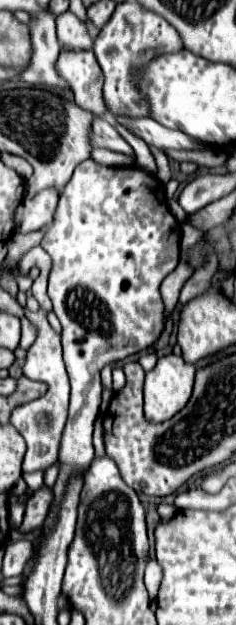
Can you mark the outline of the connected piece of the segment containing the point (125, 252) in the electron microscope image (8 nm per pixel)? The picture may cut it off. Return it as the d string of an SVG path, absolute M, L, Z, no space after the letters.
M93 159L81 161L71 181L65 185L59 205L55 209L53 221L45 227L45 235L41 239L41 247L51 255L53 267L49 275L49 297L53 301L53 311L57 313L61 327L63 327L63 359L71 379L71 405L69 405L69 419L63 429L61 447L59 447L59 477L53 485L53 501L43 523L41 535L33 541L33 555L23 569L21 587L25 587L27 577L31 575L37 559L39 547L45 537L55 529L59 519L59 507L63 503L67 483L73 475L85 473L93 461L93 421L99 413L101 405L101 379L99 373L105 365L123 361L125 357L153 345L161 331L163 331L163 301L159 295L161 281L177 267L179 261L179 235L181 225L171 215L165 195L165 185L159 181L157 175L143 171L141 167L109 167L101 165Z

